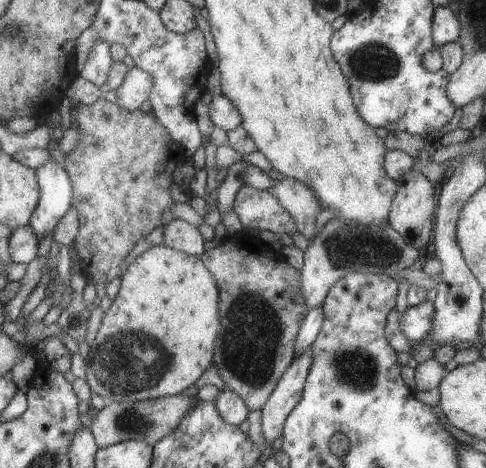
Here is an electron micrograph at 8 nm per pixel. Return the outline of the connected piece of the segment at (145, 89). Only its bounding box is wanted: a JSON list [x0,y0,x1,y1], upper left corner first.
[117,68,154,111]

